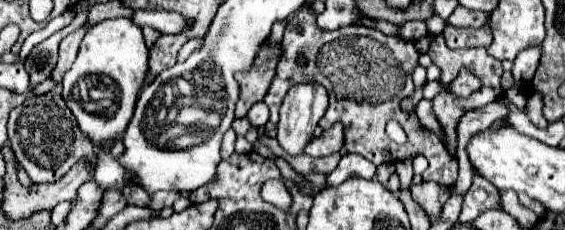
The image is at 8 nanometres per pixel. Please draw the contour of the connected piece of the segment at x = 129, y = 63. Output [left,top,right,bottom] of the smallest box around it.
[62,18,148,188]

